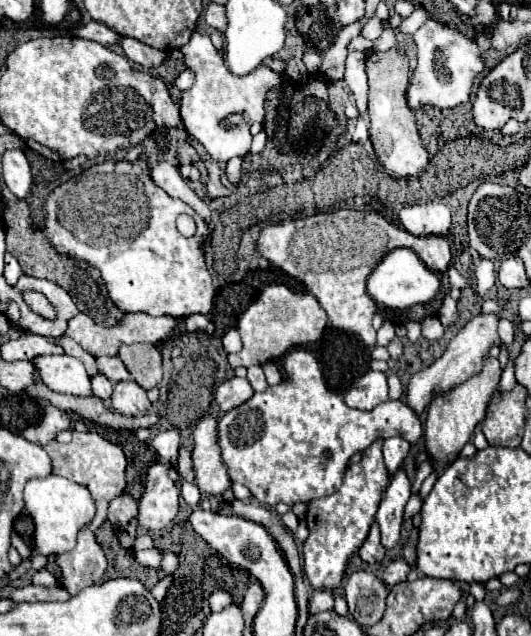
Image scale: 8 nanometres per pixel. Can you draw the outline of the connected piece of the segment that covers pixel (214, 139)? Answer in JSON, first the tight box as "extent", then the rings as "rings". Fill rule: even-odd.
{"extent":[180,32,280,162],"rings":[[[194,32],[192,38],[180,48],[180,52],[184,54],[186,68],[194,72],[194,84],[180,94],[180,116],[186,132],[192,138],[196,138],[206,148],[206,152],[218,162],[228,162],[236,156],[246,156],[252,142],[250,122],[264,122],[264,98],[270,88],[280,84],[280,74],[272,72],[268,66],[258,66],[246,76],[232,74],[224,58],[212,46],[210,36],[200,32]],[[216,104],[220,104],[218,110]],[[236,112],[242,112],[246,116],[244,124],[224,128],[222,122]]]}

